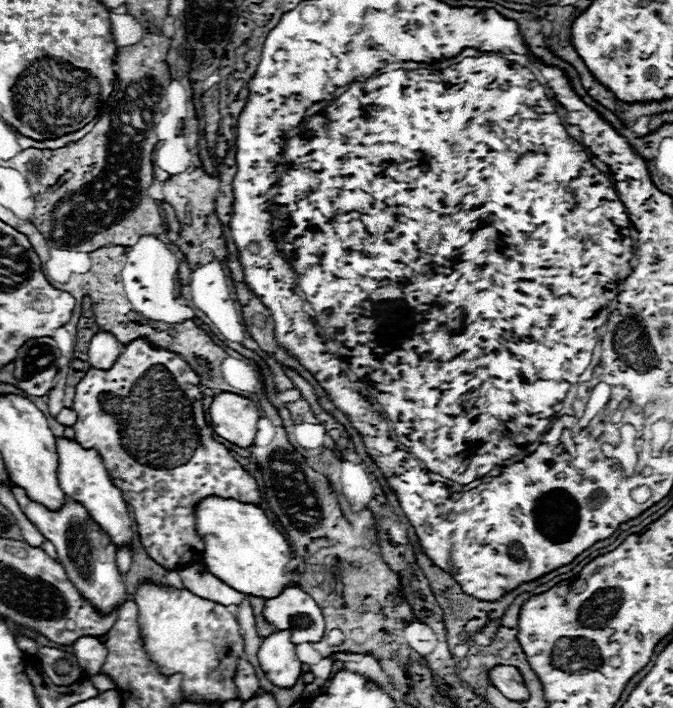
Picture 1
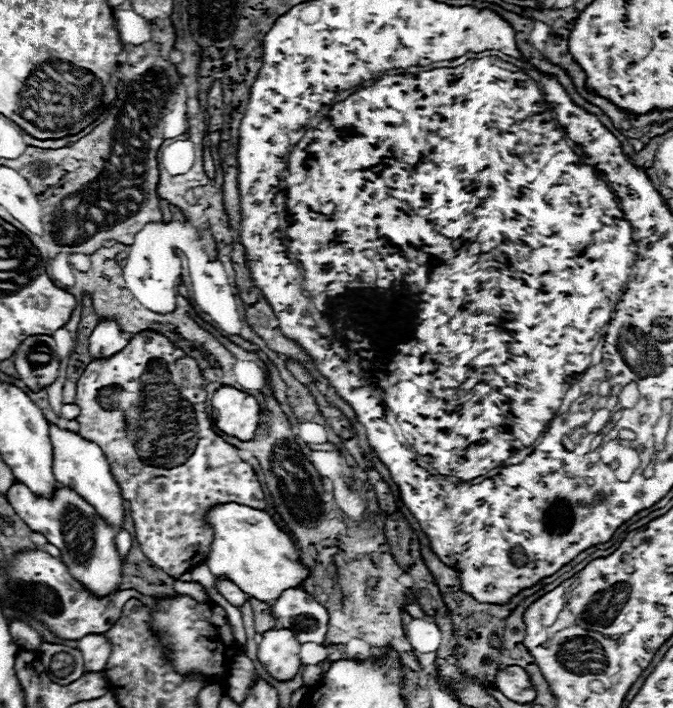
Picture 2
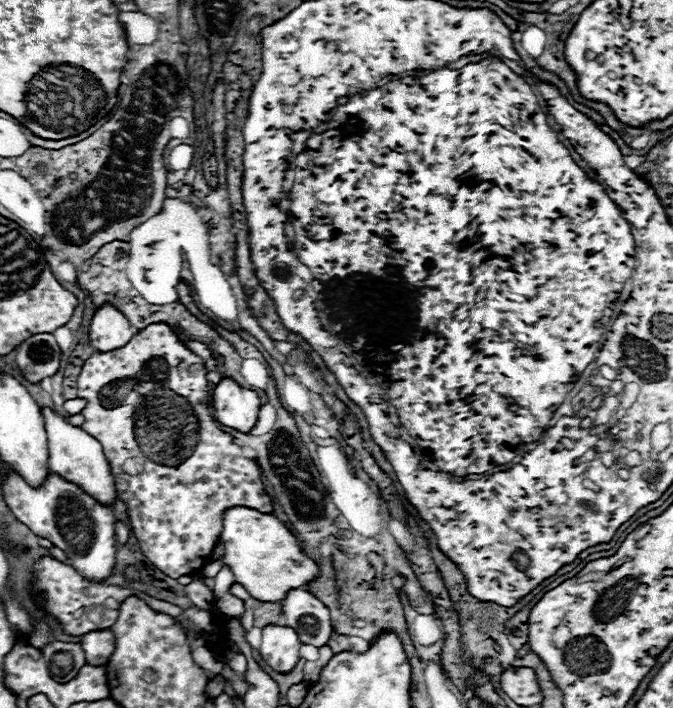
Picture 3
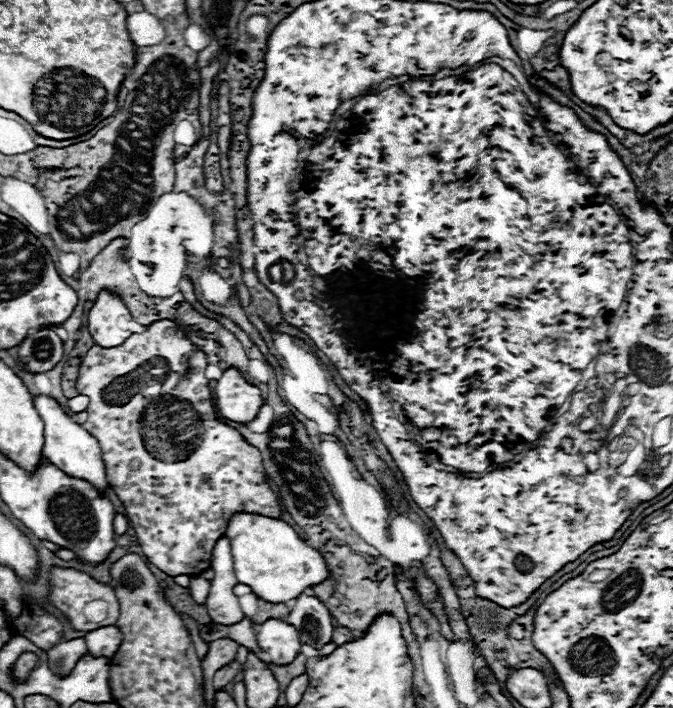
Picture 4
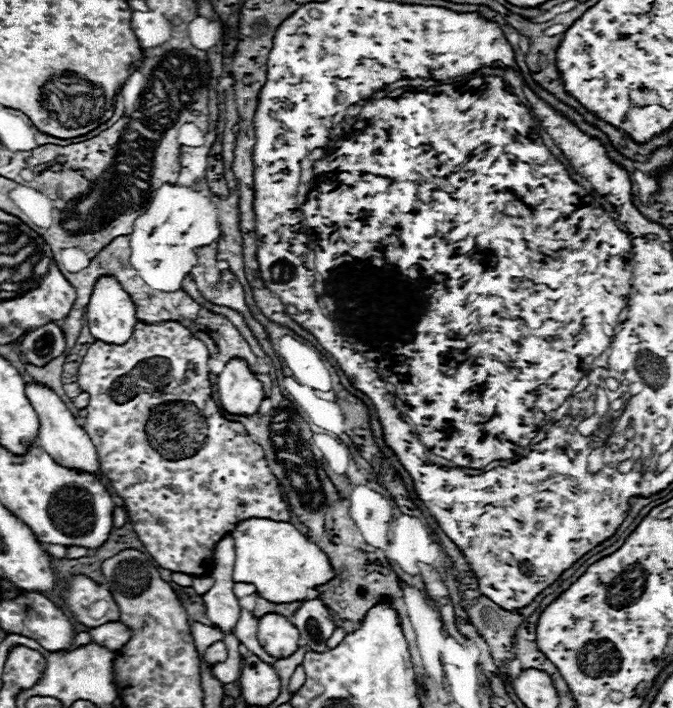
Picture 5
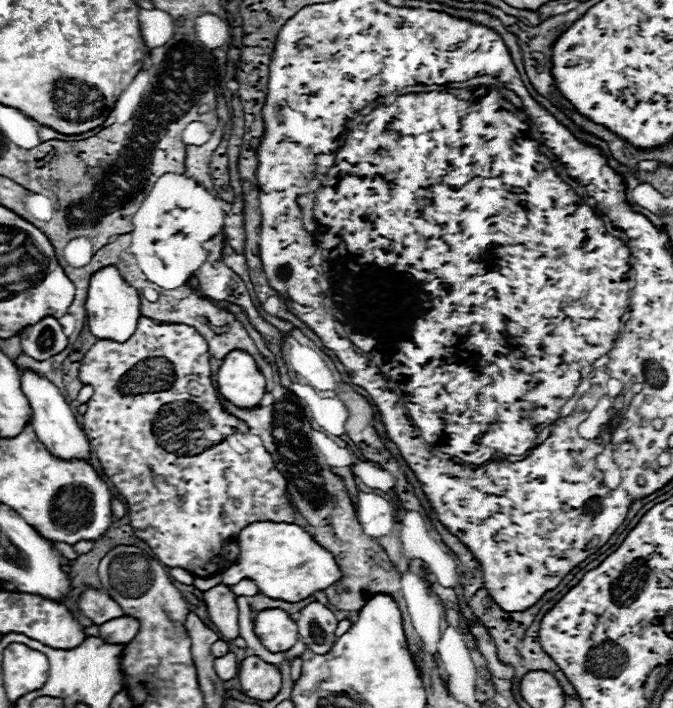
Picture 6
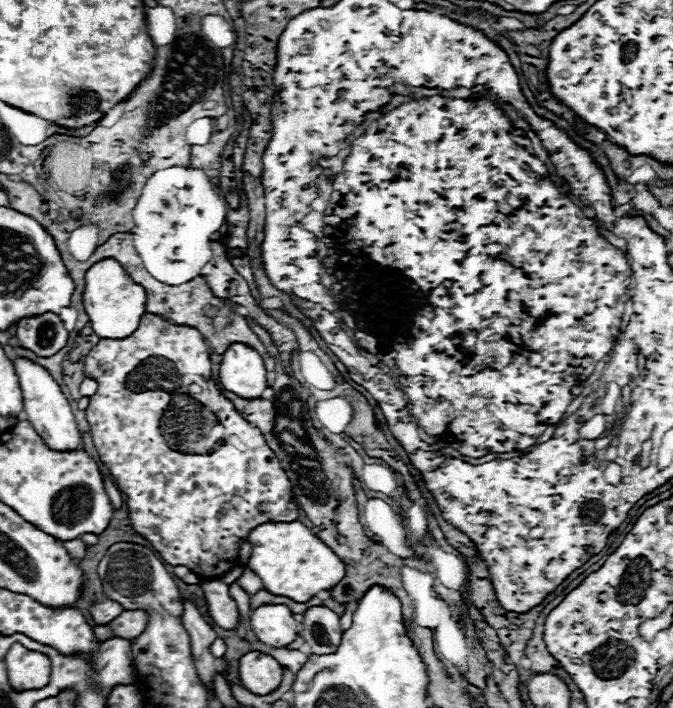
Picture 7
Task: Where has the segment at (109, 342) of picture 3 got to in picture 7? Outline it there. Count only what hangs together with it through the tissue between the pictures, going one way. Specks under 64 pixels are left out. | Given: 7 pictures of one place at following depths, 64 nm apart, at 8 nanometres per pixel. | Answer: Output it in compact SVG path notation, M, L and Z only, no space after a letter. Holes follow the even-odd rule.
M104 258L100 262L96 262L94 266L88 268L86 276L84 276L84 294L82 294L82 302L86 308L86 314L90 316L90 324L92 330L100 336L100 338L124 338L130 336L138 324L140 318L146 314L146 300L148 294L146 290L136 284L126 270L122 268L122 264L114 258Z

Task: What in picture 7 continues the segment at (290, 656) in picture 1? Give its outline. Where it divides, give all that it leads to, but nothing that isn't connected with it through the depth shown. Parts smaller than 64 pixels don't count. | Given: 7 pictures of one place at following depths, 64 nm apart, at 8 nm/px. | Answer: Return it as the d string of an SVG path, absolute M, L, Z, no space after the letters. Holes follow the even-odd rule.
M262 604L250 614L250 628L260 642L272 648L284 648L296 640L294 614L284 604Z

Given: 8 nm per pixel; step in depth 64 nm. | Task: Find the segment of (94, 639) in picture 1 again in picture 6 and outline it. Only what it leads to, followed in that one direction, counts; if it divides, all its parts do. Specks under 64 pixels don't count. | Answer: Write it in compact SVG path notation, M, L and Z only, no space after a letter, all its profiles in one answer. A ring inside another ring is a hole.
M120 616L100 626L102 638L112 644L128 644L140 630L140 622L132 616Z

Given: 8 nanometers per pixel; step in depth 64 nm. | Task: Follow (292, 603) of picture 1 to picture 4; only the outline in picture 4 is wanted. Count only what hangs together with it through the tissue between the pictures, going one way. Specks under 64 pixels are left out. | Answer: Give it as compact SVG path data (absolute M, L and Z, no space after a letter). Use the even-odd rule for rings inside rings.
M298 596L290 614L284 618L288 624L296 626L300 642L320 650L332 640L334 624L328 608L314 596Z

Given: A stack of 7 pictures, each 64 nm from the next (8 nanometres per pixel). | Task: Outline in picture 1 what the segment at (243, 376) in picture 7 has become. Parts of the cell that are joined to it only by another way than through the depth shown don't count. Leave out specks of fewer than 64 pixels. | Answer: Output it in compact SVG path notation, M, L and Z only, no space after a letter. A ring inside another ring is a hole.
M220 392L218 396L214 396L210 404L208 418L210 418L212 430L218 436L242 448L248 448L254 444L258 408L250 398L234 392Z

